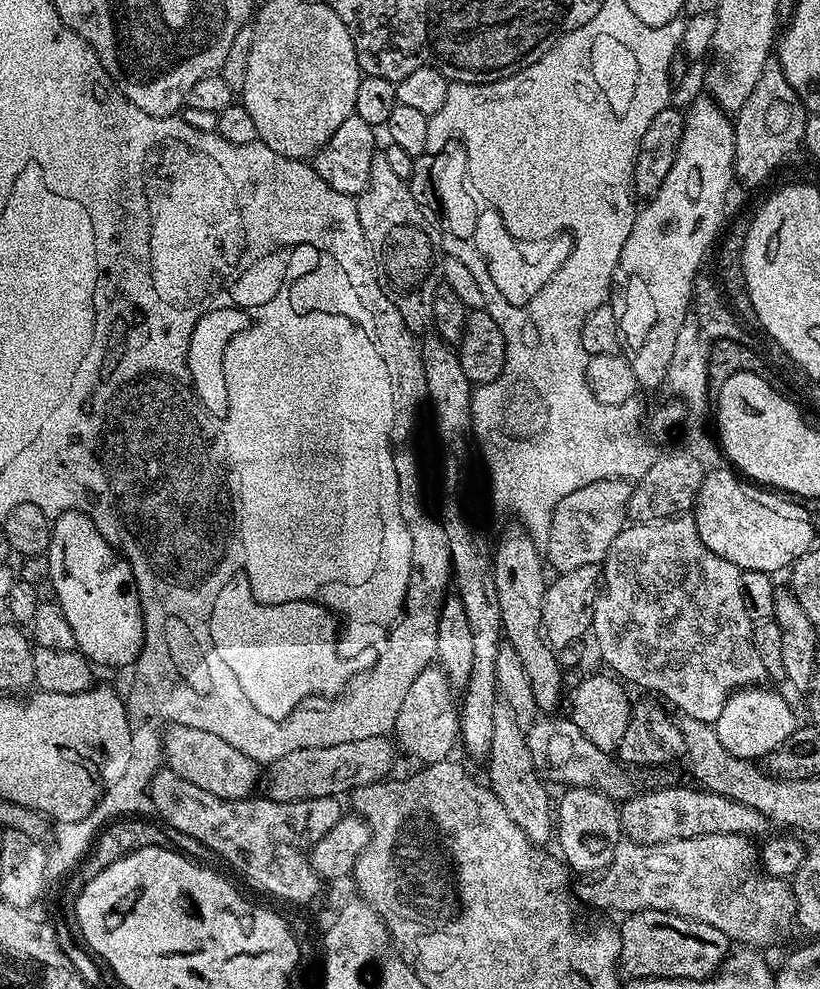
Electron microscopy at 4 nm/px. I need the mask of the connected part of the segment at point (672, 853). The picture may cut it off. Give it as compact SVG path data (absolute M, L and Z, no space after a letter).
M706 834L698 838L682 838L681 840L671 840L670 842L662 842L661 844L638 844L634 840L625 839L618 846L618 850L614 854L614 858L610 862L610 866L606 866L604 871L599 874L589 875L580 885L575 885L575 897L585 900L588 904L593 904L596 908L609 908L612 912L620 912L619 914L627 914L629 912L641 912L642 910L658 910L659 912L672 912L675 916L684 916L687 920L697 920L698 922L706 922L710 926L714 926L718 930L722 930L722 934L728 936L729 941L735 942L740 946L764 946L760 944L768 944L783 928L788 928L794 924L796 915L796 899L792 896L792 886L787 879L777 878L767 874L761 874L758 871L758 848L754 846L753 841L747 836L739 836L738 834Z

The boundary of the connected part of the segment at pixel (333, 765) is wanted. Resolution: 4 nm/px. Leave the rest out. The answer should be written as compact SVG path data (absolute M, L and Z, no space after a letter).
M389 737L359 739L333 746L303 747L276 759L266 768L267 799L274 801L309 800L310 797L340 796L353 788L385 779L394 764L396 748Z

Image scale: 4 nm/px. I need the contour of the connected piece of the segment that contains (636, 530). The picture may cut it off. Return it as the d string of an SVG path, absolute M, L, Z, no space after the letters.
M691 515L673 516L670 520L657 520L654 524L633 523L626 526L610 542L608 557L604 559L602 565L603 588L602 595L596 601L594 618L592 619L591 635L596 635L596 644L600 647L600 656L609 664L611 671L617 677L623 678L629 685L637 684L638 687L648 687L652 692L661 692L669 705L676 704L680 714L689 716L695 720L711 721L714 716L714 704L712 708L712 688L728 688L727 690L739 690L749 686L756 686L765 679L762 658L758 658L758 650L754 650L752 641L752 629L754 622L746 614L746 602L742 598L742 578L740 577L742 569L726 562L726 558L718 558L714 550L702 542L698 534L698 526Z

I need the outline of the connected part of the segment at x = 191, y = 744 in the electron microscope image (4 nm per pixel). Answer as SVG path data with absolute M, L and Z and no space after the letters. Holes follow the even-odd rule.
M168 724L162 732L162 760L178 778L186 778L198 790L214 794L214 798L247 800L253 795L256 783L261 783L262 768L242 750L234 750L230 742L210 734L206 730L194 730L192 726ZM166 729L166 730L165 730Z

